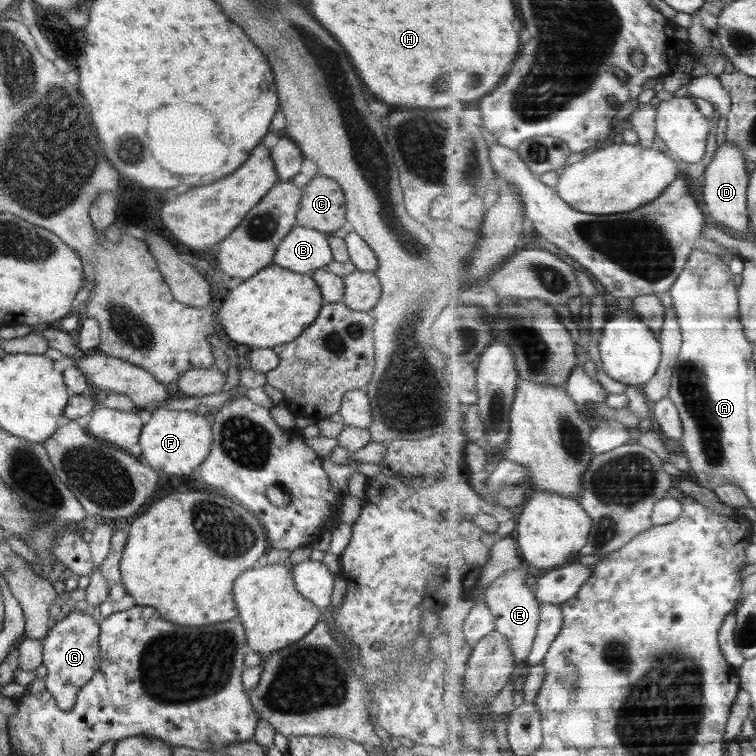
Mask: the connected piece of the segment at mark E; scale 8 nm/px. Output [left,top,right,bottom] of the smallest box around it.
[487,570,541,663]

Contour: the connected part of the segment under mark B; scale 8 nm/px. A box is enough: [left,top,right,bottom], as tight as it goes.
[273,224,333,275]

